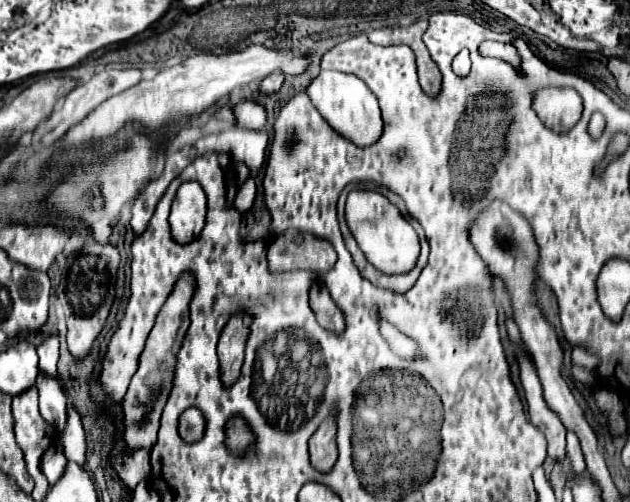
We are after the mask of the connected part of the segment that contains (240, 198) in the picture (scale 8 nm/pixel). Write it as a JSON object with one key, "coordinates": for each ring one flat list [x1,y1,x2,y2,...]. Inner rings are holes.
{"coordinates":[[246,179,240,187,238,187,238,193,236,193,236,199,234,199,234,207,240,211,240,213,246,213,252,209,252,203,254,203,254,195,256,195,256,185,254,185,254,179]]}

